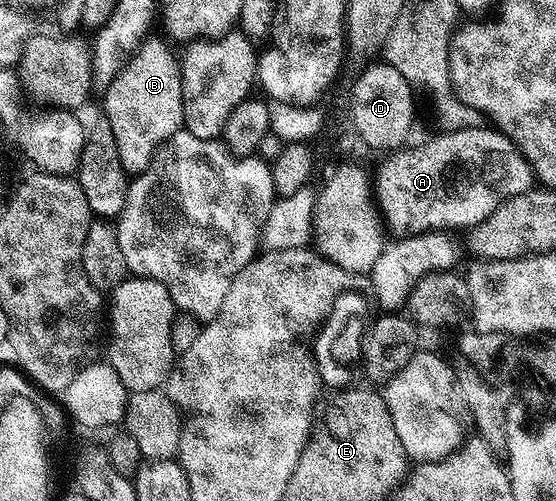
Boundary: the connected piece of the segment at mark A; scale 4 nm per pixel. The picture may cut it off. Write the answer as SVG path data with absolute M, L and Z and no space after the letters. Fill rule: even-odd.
M492 126L483 128L460 128L457 132L443 131L434 140L428 141L421 148L413 150L409 156L396 156L393 160L388 160L380 168L380 174L376 176L376 192L378 195L378 206L383 212L385 223L389 229L392 228L396 234L405 236L414 236L418 232L433 232L435 230L456 230L452 228L465 228L471 230L476 225L482 223L490 214L494 214L494 210L498 210L500 204L506 203L510 198L514 198L523 192L529 192L534 187L534 171L525 156L519 152L514 146L514 142L510 142L510 138L506 138L504 133Z

